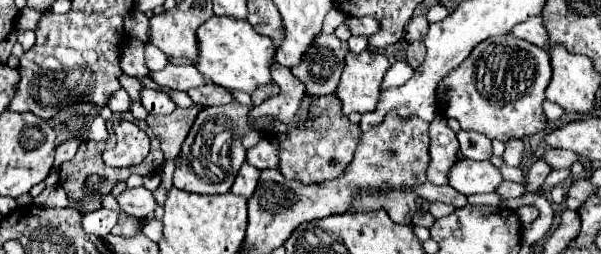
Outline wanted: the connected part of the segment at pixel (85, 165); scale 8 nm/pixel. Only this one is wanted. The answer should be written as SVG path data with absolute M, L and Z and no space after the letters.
M107 126L107 129L110 133L108 141L82 143L78 147L78 153L74 155L74 159L60 167L60 185L66 189L66 195L70 195L72 201L78 201L78 203L82 201L84 211L94 211L100 207L98 201L94 203L92 199L84 199L84 195L82 195L82 187L84 187L88 175L98 173L102 177L124 177L120 169L110 169L102 161L102 151L115 146L113 128Z

